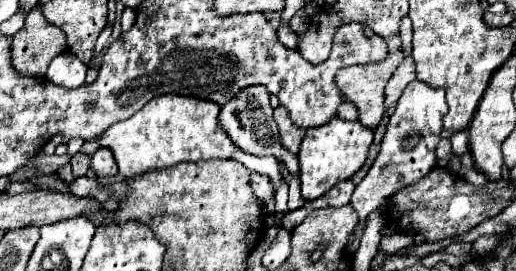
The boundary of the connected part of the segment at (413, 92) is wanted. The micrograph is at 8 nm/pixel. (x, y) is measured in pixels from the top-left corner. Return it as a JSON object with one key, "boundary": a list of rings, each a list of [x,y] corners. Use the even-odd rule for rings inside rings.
{"boundary":[[[412,81],[406,85],[402,91],[394,113],[390,115],[386,135],[382,139],[382,147],[378,151],[376,161],[368,169],[366,177],[356,185],[356,191],[352,195],[350,205],[354,211],[360,215],[360,223],[356,231],[350,236],[347,251],[353,255],[360,244],[360,235],[362,235],[362,225],[366,215],[376,211],[388,197],[398,193],[400,189],[416,183],[428,171],[436,165],[436,145],[440,141],[440,131],[442,131],[442,119],[448,113],[448,105],[444,99],[444,89],[432,89],[430,85],[422,81]]]}

